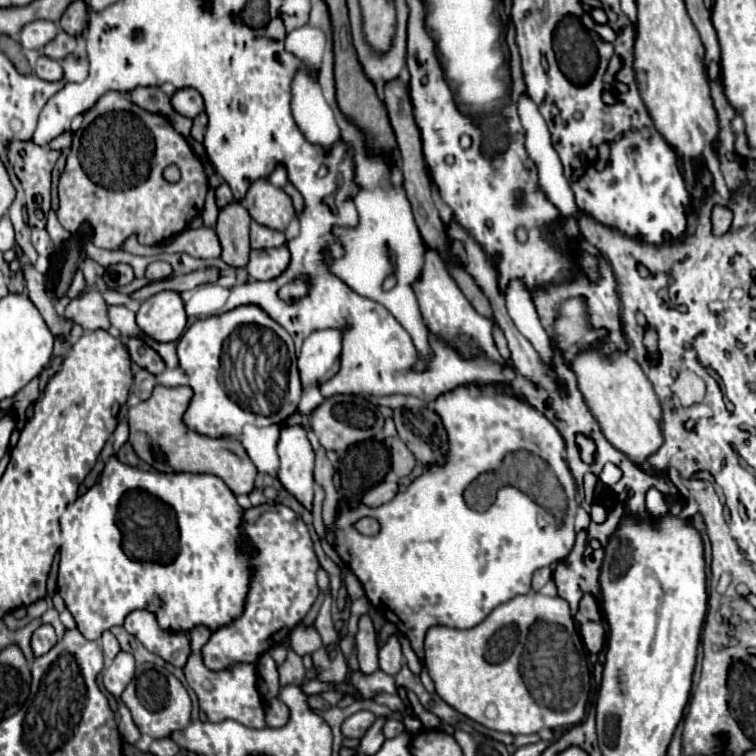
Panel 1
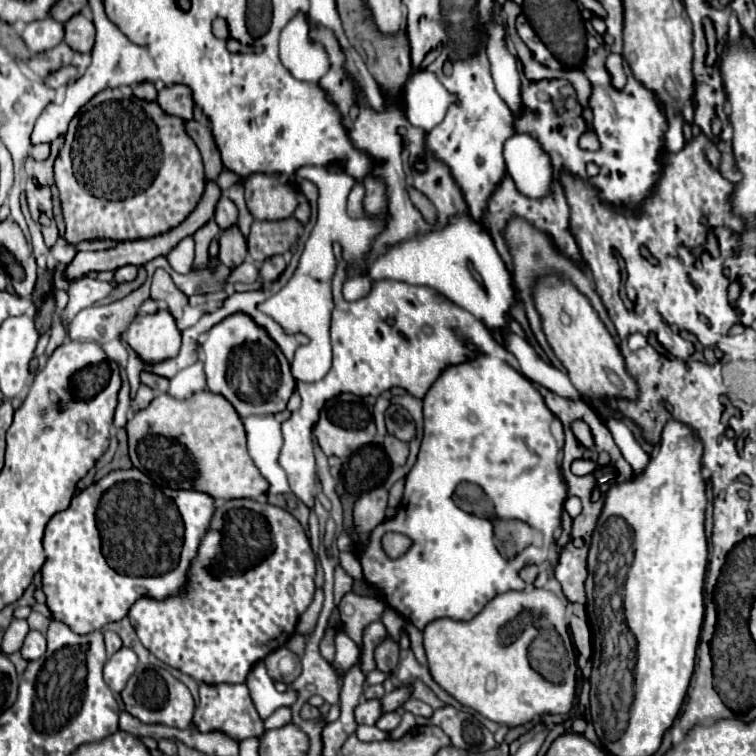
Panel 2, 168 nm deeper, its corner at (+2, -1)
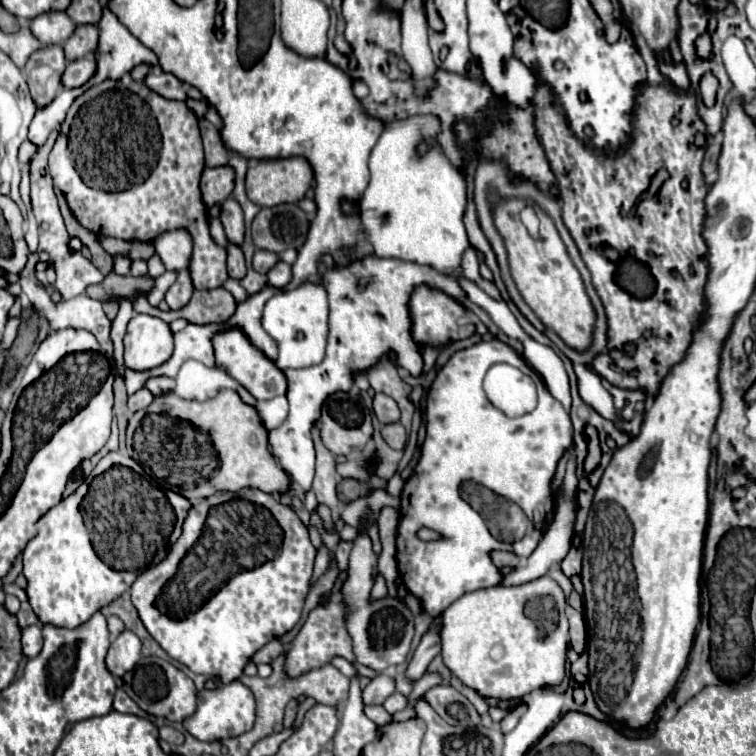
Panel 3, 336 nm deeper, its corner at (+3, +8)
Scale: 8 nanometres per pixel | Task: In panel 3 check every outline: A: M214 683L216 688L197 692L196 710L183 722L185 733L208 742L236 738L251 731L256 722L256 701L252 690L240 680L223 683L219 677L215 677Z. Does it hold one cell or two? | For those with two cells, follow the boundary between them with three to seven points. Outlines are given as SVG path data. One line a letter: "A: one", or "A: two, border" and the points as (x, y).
A: one

